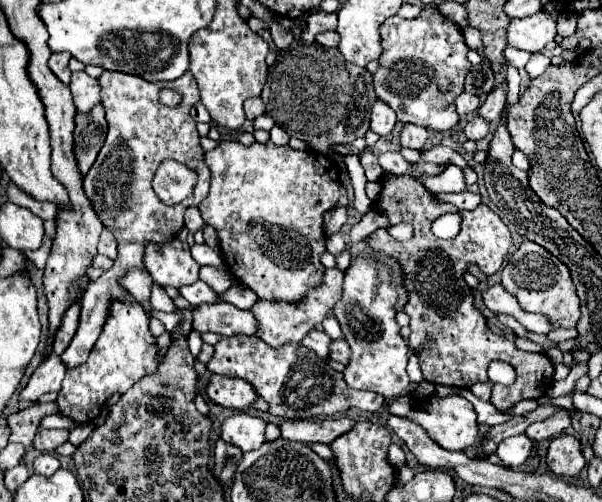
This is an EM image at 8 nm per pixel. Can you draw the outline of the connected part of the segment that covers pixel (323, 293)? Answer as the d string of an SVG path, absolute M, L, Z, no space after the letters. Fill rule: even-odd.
M329 268L325 270L319 288L311 288L311 292L299 304L275 304L271 300L257 300L253 308L249 308L249 312L255 316L255 320L259 320L259 340L263 340L273 348L283 346L287 342L295 342L295 344L301 342L301 338L315 326L319 326L323 318L331 312L333 304L341 296L341 288L343 288L343 272L337 268Z

